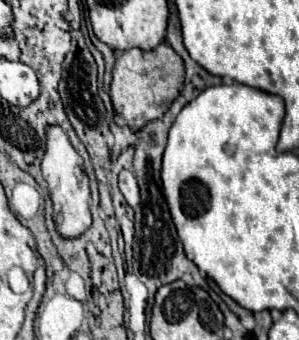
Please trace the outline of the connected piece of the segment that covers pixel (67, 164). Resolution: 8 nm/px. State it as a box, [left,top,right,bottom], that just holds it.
[41,124,91,238]

